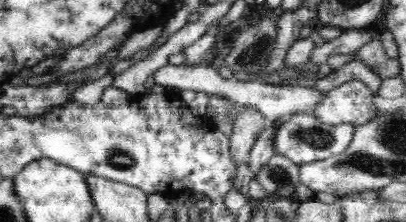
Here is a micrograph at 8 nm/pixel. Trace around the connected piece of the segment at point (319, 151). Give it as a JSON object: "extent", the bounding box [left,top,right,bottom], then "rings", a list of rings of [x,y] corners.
{"extent":[274,112,354,165],"rings":[[[296,112],[288,114],[276,122],[276,135],[274,135],[274,151],[276,154],[290,158],[293,163],[304,165],[314,161],[322,161],[327,157],[332,157],[344,153],[352,135],[354,135],[354,124],[326,125],[322,123],[312,113]]]}

